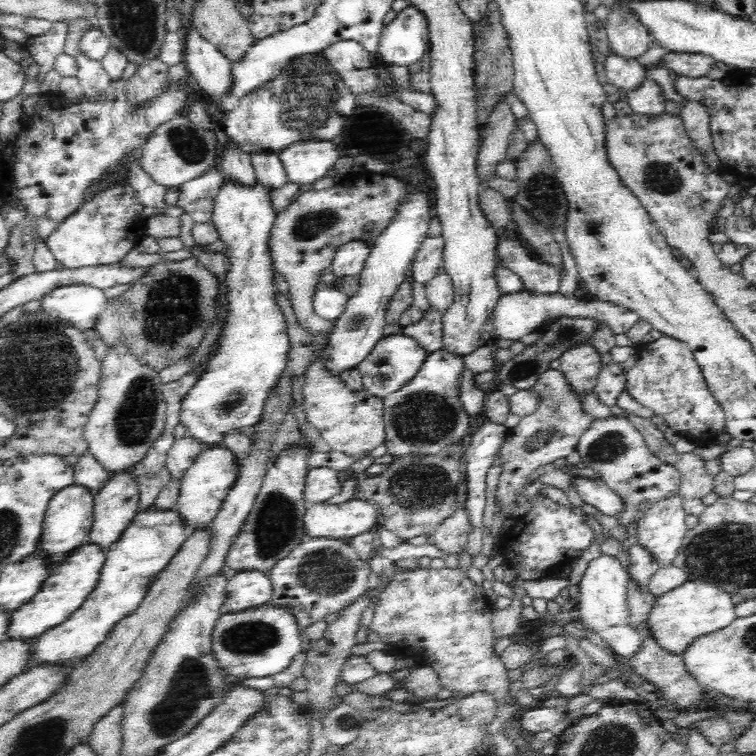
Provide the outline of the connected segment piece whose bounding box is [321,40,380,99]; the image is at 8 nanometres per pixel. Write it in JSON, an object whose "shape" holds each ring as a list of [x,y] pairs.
{"shape":[[[353,40],[338,41],[323,50],[321,54],[329,60],[331,67],[357,99],[376,91],[380,86],[373,55],[360,43]]]}

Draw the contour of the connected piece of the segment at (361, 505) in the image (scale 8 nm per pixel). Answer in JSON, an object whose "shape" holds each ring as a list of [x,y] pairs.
{"shape":[[[356,498],[340,504],[312,501],[302,514],[302,531],[310,538],[344,540],[380,524],[378,505]]]}

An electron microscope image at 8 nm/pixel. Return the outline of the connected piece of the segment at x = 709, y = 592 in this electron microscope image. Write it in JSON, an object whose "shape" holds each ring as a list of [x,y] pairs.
{"shape":[[[687,580],[657,598],[649,615],[647,628],[651,639],[659,648],[673,655],[680,655],[700,636],[726,628],[735,619],[735,605],[728,592],[722,592],[722,588],[708,582]]]}

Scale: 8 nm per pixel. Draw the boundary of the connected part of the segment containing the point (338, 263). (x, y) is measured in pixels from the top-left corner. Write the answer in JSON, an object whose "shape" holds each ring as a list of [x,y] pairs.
{"shape":[[[349,242],[338,250],[330,270],[337,278],[359,276],[364,271],[371,248],[366,243]]]}

